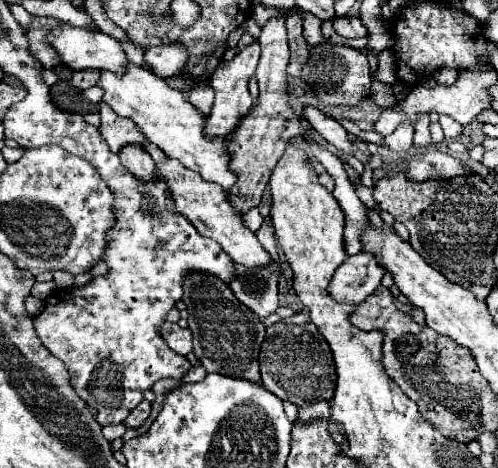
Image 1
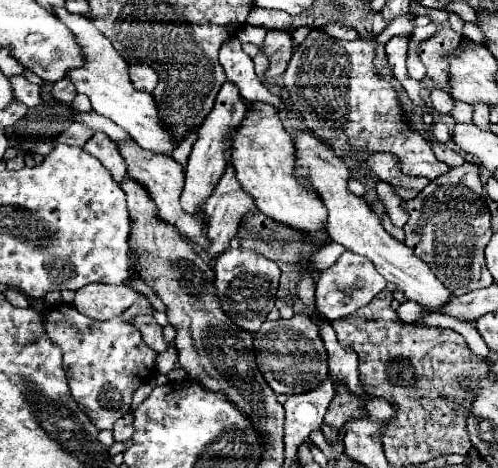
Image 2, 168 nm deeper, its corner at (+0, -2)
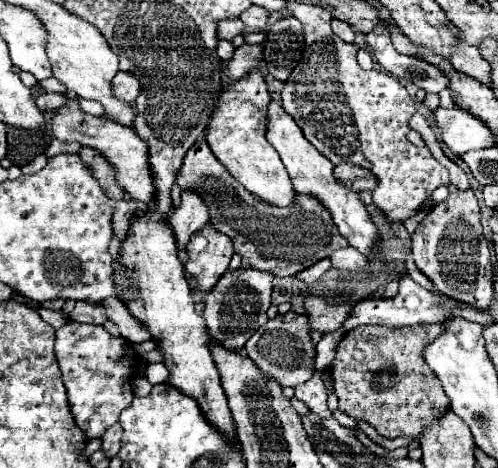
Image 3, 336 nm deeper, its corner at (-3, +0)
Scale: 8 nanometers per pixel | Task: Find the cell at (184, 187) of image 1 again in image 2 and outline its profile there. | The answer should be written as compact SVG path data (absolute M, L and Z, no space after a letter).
M125 138L125 140L117 142L117 148L119 148L119 152L121 152L121 156L123 156L125 164L127 164L127 174L131 176L131 180L135 180L137 184L141 184L149 192L151 200L155 202L157 218L163 220L163 222L167 222L167 224L171 224L171 226L175 226L181 236L193 240L199 246L205 246L205 240L201 240L201 228L205 228L205 224L201 224L201 212L189 216L187 212L183 212L183 208L179 204L181 188L183 188L183 182L185 182L185 174L183 174L185 170L171 156L143 150L131 138Z

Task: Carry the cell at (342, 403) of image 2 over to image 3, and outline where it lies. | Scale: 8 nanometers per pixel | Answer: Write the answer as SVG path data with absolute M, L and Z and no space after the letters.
M440 324L410 328L358 326L346 332L330 366L338 410L366 420L384 438L410 436L418 440L424 426L440 420L450 408L440 380L424 362L424 346L442 332L444 326Z

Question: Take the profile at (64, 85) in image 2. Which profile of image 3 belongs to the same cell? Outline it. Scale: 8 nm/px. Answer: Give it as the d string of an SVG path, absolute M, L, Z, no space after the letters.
M46 92L46 94L40 94L36 98L36 106L46 112L46 110L56 110L62 106L62 102L66 102L68 96L62 94L62 92Z

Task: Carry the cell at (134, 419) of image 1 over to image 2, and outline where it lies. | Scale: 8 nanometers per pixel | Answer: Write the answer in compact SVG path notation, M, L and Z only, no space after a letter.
M129 412L113 424L113 438L115 442L127 442L131 434L133 434L133 414Z

